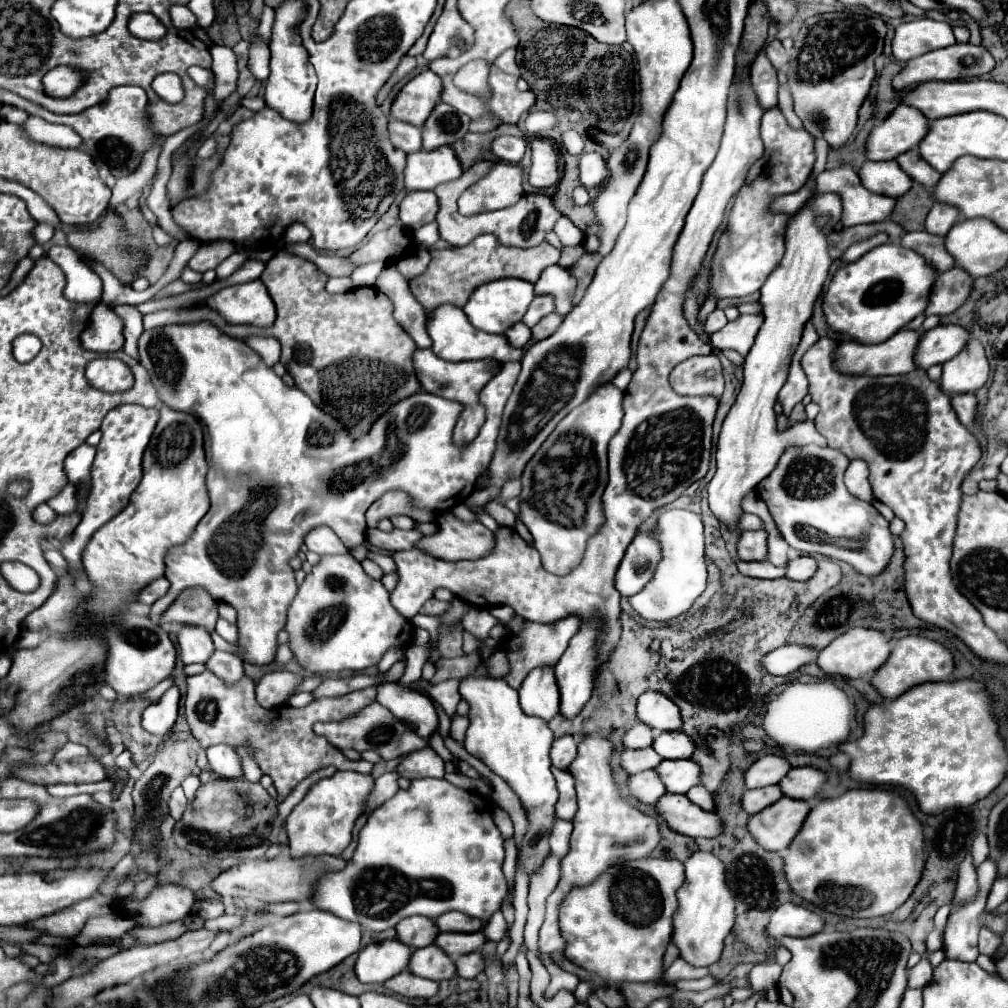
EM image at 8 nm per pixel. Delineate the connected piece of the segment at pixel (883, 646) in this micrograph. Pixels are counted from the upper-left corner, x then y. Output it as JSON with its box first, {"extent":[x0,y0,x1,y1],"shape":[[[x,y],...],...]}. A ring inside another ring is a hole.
{"extent":[818,629,892,679],"shape":[[[850,629],[842,637],[836,637],[826,649],[818,655],[818,665],[828,675],[842,675],[846,679],[860,679],[864,675],[874,673],[878,667],[882,667],[890,655],[892,647],[890,641],[878,633],[876,629]]]}

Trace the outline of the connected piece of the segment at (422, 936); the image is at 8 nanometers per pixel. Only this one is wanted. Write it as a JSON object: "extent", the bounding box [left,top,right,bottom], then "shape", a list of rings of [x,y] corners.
{"extent":[396,917,440,949],"shape":[[[408,917],[396,927],[396,931],[398,939],[414,949],[432,945],[434,937],[440,933],[440,929],[428,917]]]}

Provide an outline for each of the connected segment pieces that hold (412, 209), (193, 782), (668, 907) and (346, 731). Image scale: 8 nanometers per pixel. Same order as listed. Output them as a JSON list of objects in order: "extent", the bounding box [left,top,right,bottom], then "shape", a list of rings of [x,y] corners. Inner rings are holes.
[{"extent":[400,191,438,231],"shape":[[[410,191],[400,203],[400,221],[406,229],[416,231],[432,223],[438,213],[438,197],[434,191]]]},{"extent":[182,775,200,801],"shape":[[[190,775],[184,783],[182,783],[182,789],[184,789],[184,793],[186,793],[186,797],[188,797],[188,801],[192,801],[194,799],[194,793],[196,793],[196,789],[200,787],[200,779],[198,779],[198,775]]]},{"extent":[558,857,714,991],"shape":[[[646,857],[646,859],[636,859],[636,861],[624,861],[620,865],[612,865],[610,869],[606,869],[606,873],[602,873],[602,877],[598,877],[598,881],[592,881],[590,885],[584,885],[584,887],[574,887],[570,889],[570,893],[562,899],[562,905],[560,905],[560,919],[558,919],[558,927],[560,927],[560,933],[566,941],[566,949],[564,949],[564,955],[578,967],[602,977],[606,981],[606,987],[608,989],[618,989],[622,983],[648,983],[648,981],[654,981],[654,983],[664,983],[664,985],[672,985],[674,989],[678,991],[704,991],[708,987],[714,985],[714,977],[704,977],[704,979],[696,979],[696,981],[676,981],[676,983],[666,983],[664,981],[664,965],[662,965],[662,957],[664,957],[664,951],[672,939],[672,917],[678,909],[678,901],[676,901],[676,891],[682,887],[684,883],[684,863],[678,861],[678,859],[656,859],[656,857]]]},{"extent":[314,701,428,761],"shape":[[[376,701],[366,705],[366,709],[360,709],[358,713],[354,713],[354,717],[348,717],[346,721],[316,723],[314,733],[326,737],[338,749],[354,749],[358,753],[376,751],[382,755],[384,761],[396,759],[400,755],[408,755],[408,753],[428,745],[426,741],[422,741],[422,737],[418,737],[418,733],[414,733],[414,729],[410,725],[406,725],[404,721],[398,721],[386,707],[382,707]]]}]

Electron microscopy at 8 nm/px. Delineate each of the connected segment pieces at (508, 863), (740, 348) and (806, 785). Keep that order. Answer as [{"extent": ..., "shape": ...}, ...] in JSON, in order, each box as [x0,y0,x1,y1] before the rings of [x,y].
[{"extent":[504,839,516,885],"shape":[[[508,839],[504,843],[506,847],[506,861],[504,861],[504,875],[508,879],[508,885],[512,885],[514,881],[514,869],[516,869],[516,845],[514,845],[514,839]]]},{"extent":[710,315,762,353],"shape":[[[740,315],[736,321],[728,323],[726,327],[710,335],[710,343],[720,351],[734,349],[738,353],[748,353],[762,321],[762,315]]]},{"extent":[780,767,826,799],"shape":[[[796,767],[780,783],[782,791],[794,799],[816,799],[826,783],[826,773],[816,767]]]}]

